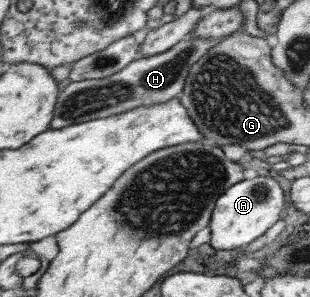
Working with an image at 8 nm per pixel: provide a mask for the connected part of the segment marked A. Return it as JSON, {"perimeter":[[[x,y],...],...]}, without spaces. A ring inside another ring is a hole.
{"perimeter":[[[256,176],[235,182],[217,198],[213,206],[208,224],[208,245],[216,250],[230,250],[245,246],[258,236],[267,234],[270,226],[282,218],[283,200],[281,186],[272,177]]]}

